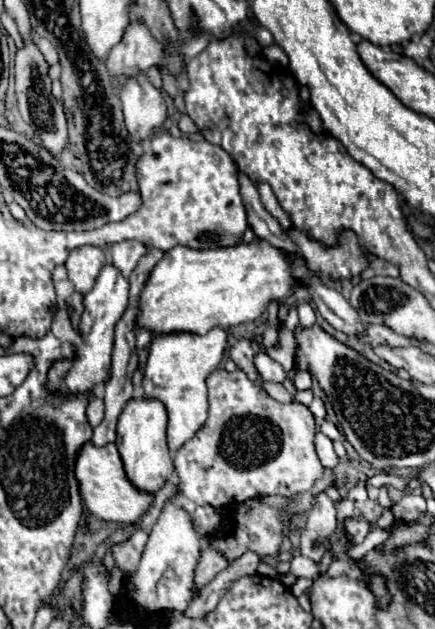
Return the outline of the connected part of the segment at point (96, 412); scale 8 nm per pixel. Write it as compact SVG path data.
M93 398L91 404L89 404L89 408L87 408L87 420L89 420L89 424L93 428L103 420L103 412L105 412L103 398Z

